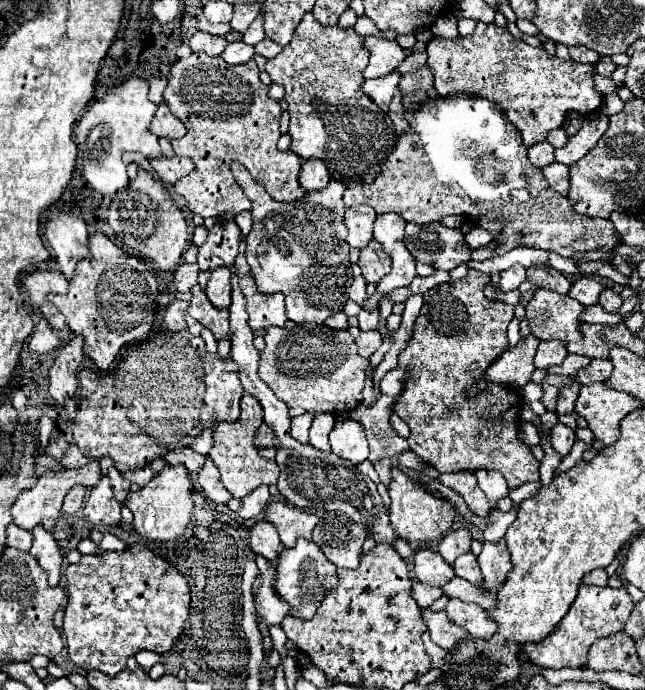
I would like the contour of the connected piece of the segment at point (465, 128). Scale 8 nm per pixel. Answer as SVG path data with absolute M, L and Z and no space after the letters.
M447 94L439 98L429 98L419 104L415 110L405 112L409 130L401 134L395 142L395 148L379 164L379 174L371 184L351 184L343 195L345 206L369 204L377 212L397 212L405 222L429 224L437 222L443 216L465 216L475 226L487 230L493 240L487 246L481 246L471 252L471 260L483 262L491 260L497 254L505 254L515 246L535 246L541 250L557 252L559 256L569 258L573 252L603 250L611 252L619 246L621 236L615 230L611 220L605 218L587 218L573 210L573 204L563 194L551 194L551 186L545 182L541 168L533 166L527 158L527 146L521 140L521 132L507 120L503 110L477 94Z

